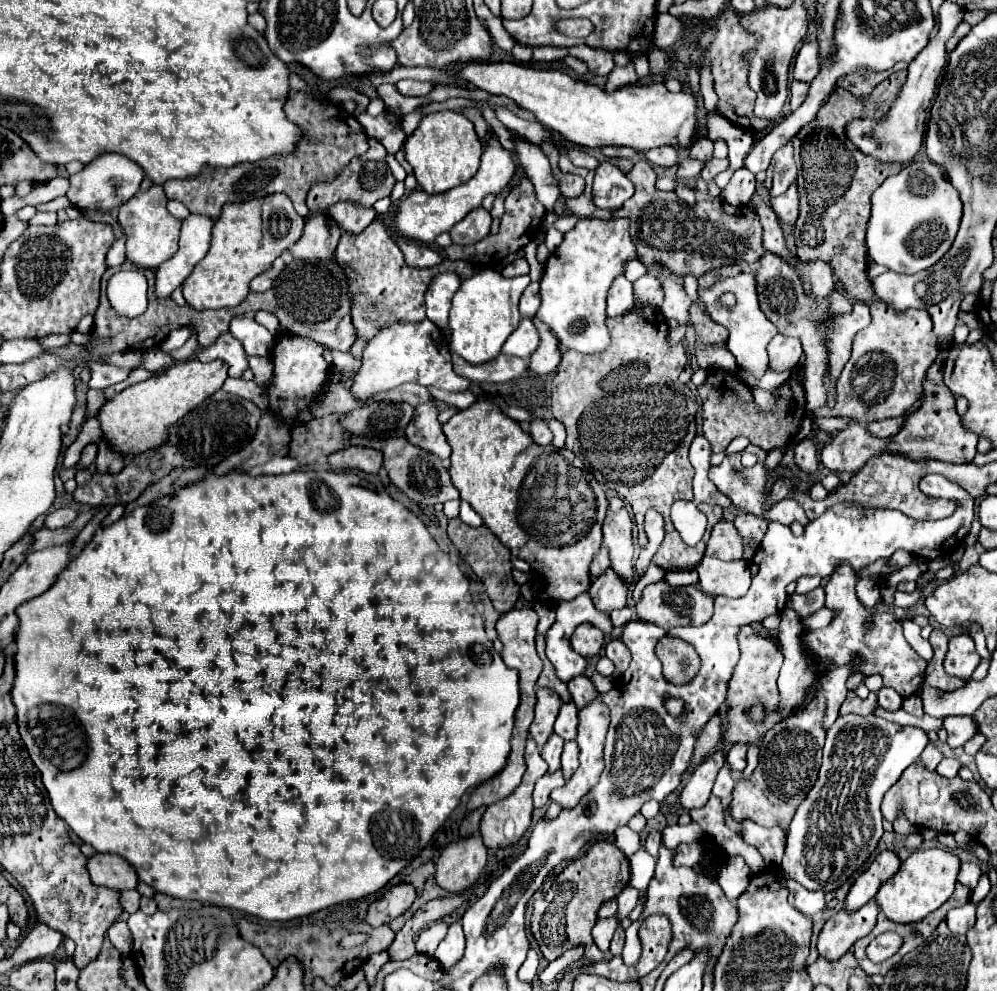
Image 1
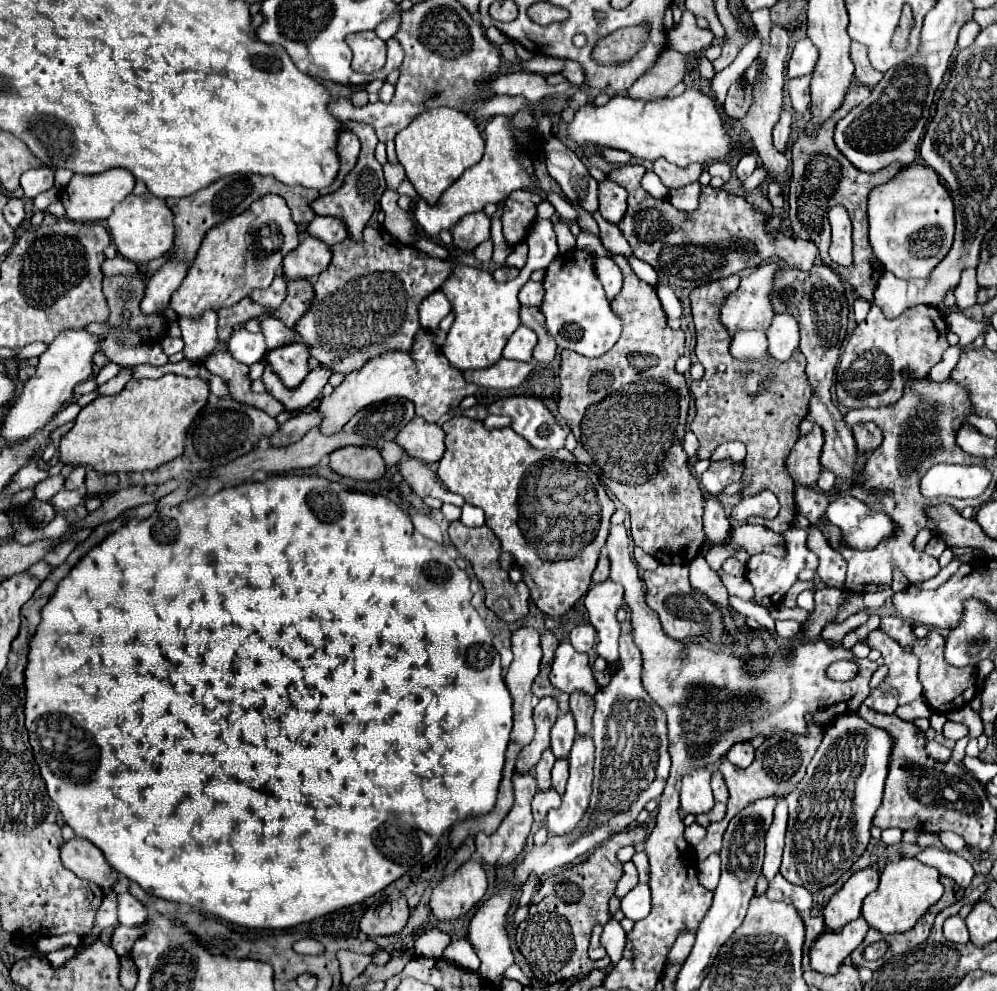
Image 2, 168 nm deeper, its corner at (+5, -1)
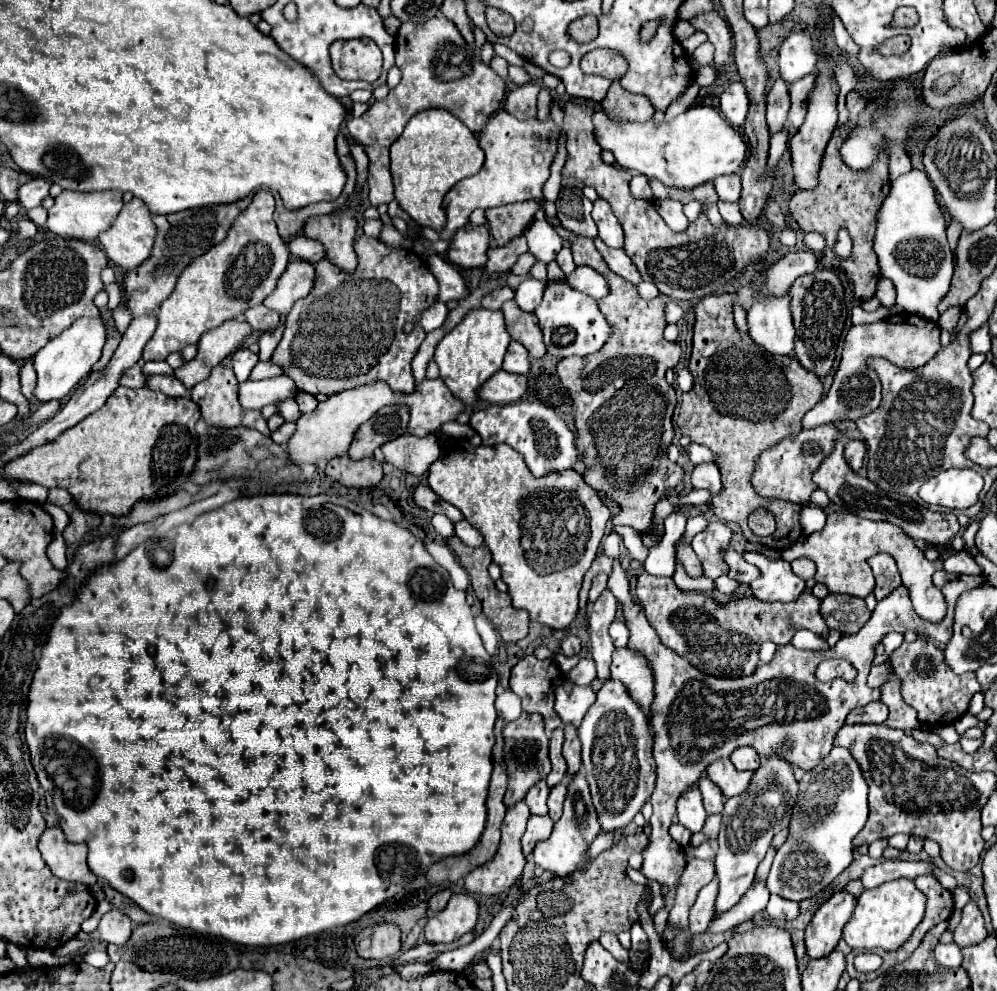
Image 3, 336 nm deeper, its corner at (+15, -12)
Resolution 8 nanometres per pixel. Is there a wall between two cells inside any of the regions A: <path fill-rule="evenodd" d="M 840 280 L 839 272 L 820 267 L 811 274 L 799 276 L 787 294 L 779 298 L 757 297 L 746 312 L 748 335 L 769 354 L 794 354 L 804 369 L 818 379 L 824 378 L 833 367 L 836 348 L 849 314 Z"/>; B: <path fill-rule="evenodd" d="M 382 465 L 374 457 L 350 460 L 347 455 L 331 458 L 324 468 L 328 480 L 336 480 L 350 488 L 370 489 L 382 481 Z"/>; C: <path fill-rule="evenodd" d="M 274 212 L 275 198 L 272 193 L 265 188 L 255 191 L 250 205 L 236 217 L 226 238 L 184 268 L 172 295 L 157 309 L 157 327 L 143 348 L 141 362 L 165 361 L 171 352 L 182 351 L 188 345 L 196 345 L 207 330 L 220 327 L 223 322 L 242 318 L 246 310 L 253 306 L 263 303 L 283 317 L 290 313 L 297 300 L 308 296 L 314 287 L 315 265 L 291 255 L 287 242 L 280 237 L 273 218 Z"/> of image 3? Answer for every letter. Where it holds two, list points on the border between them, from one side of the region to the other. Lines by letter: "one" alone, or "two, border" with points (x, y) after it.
A: two, border (787, 292), (788, 307), (794, 328), (793, 353)
B: one
C: two, border (292, 256), (277, 279), (273, 289), (262, 300), (263, 302)

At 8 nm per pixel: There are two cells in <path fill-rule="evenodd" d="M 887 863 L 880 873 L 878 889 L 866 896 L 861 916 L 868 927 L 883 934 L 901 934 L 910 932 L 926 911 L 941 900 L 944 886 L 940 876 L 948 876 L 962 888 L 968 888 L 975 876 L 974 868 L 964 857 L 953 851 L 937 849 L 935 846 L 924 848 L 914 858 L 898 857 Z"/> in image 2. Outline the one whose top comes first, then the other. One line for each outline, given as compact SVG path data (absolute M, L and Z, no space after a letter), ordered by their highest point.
M935 846L924 848L914 855L914 860L934 867L941 876L948 876L962 888L968 888L975 876L974 868L964 857L953 851L937 849Z
M898 857L887 863L880 873L878 889L866 896L863 901L861 916L868 927L883 934L901 934L910 932L917 921L925 916L926 911L941 900L944 886L940 874L934 867L924 865L913 858Z

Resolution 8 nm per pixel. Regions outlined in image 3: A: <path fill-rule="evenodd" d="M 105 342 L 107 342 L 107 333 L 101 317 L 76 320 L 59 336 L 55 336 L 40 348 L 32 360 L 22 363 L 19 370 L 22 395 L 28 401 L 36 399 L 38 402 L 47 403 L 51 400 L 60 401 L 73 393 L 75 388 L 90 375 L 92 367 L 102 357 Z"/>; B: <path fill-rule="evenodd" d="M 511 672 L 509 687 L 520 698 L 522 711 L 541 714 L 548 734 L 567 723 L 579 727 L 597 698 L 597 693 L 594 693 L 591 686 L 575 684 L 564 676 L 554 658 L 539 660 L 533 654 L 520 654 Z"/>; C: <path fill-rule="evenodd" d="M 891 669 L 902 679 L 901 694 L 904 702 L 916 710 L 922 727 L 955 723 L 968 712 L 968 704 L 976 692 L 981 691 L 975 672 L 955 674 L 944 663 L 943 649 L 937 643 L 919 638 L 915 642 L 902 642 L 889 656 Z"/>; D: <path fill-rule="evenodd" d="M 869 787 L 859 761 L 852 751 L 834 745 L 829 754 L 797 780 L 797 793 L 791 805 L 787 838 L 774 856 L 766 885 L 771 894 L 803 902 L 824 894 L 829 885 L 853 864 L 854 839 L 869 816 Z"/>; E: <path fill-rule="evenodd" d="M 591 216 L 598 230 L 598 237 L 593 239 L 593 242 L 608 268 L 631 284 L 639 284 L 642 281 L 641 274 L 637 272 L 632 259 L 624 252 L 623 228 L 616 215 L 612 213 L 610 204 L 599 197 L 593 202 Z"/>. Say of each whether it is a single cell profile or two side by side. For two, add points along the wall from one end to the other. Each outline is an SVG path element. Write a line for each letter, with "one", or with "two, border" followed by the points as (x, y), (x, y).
A: two, border (32, 360), (36, 374), (36, 382), (32, 390), (33, 399)
B: two, border (564, 676), (552, 690), (552, 707), (563, 723)
C: one
D: one
E: two, border (598, 237), (611, 247), (622, 248)

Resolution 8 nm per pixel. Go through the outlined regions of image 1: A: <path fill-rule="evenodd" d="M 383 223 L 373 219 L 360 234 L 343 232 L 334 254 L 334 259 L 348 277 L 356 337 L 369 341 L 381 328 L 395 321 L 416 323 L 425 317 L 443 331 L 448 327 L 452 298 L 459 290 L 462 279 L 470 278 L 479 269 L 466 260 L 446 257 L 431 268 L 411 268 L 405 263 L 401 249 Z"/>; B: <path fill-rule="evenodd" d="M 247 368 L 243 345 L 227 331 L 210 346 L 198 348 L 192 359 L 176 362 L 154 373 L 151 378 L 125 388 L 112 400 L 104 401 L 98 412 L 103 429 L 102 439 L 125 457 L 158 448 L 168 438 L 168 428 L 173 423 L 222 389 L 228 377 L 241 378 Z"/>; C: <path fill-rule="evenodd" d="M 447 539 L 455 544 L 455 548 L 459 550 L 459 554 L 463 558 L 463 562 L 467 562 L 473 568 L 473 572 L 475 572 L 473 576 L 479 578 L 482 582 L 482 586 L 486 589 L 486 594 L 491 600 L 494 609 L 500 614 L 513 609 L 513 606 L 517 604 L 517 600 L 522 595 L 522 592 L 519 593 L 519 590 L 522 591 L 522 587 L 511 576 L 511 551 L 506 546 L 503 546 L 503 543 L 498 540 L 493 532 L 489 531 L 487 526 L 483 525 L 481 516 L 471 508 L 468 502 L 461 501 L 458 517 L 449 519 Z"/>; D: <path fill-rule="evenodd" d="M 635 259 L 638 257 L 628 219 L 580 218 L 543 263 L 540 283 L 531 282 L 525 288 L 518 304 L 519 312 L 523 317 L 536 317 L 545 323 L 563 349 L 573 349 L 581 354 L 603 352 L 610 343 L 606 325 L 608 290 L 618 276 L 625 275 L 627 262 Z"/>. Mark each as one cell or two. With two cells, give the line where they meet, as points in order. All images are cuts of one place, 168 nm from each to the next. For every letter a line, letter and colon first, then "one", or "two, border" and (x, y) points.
A: two, border (461, 279), (454, 271), (449, 270), (438, 272), (431, 278), (423, 295), (426, 316)
B: two, border (194, 357), (203, 362), (220, 358), (227, 365), (228, 376)
C: two, border (457, 517), (473, 527), (482, 525)
D: two, border (540, 283), (538, 290), (540, 303), (534, 314), (535, 316)

